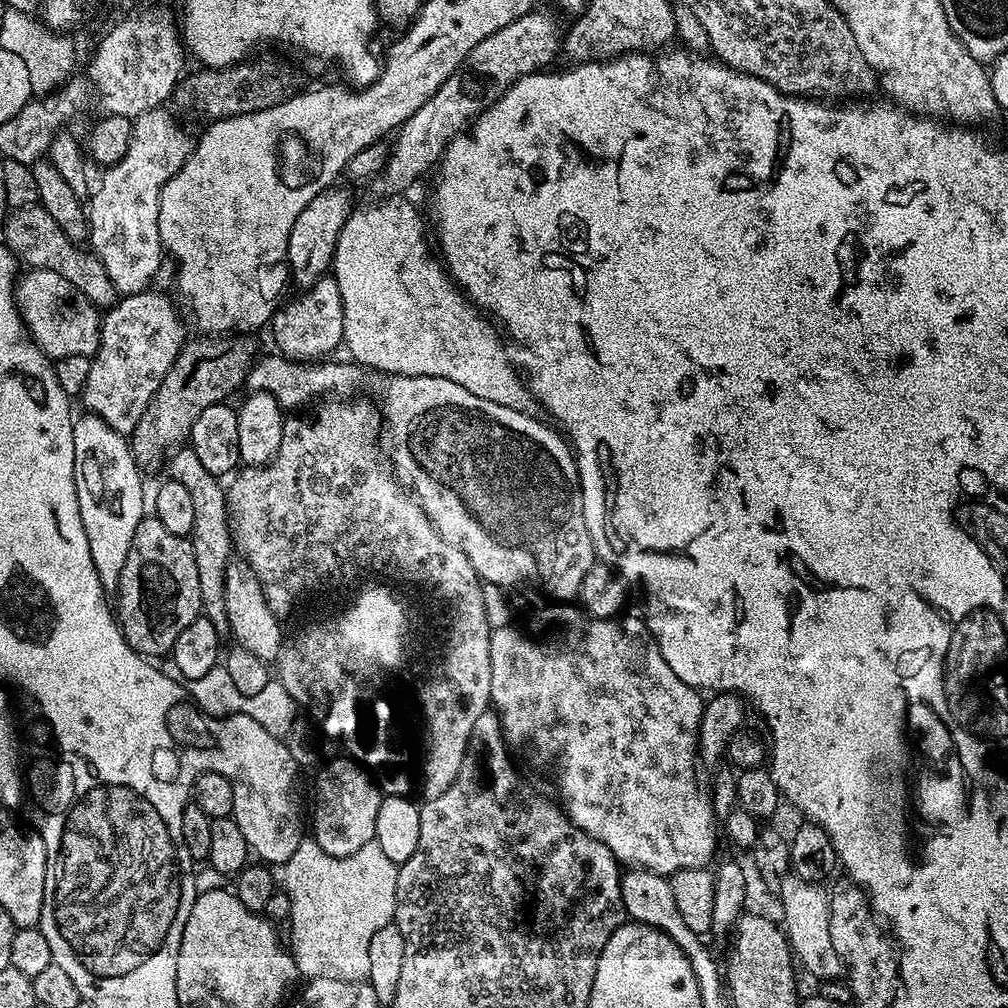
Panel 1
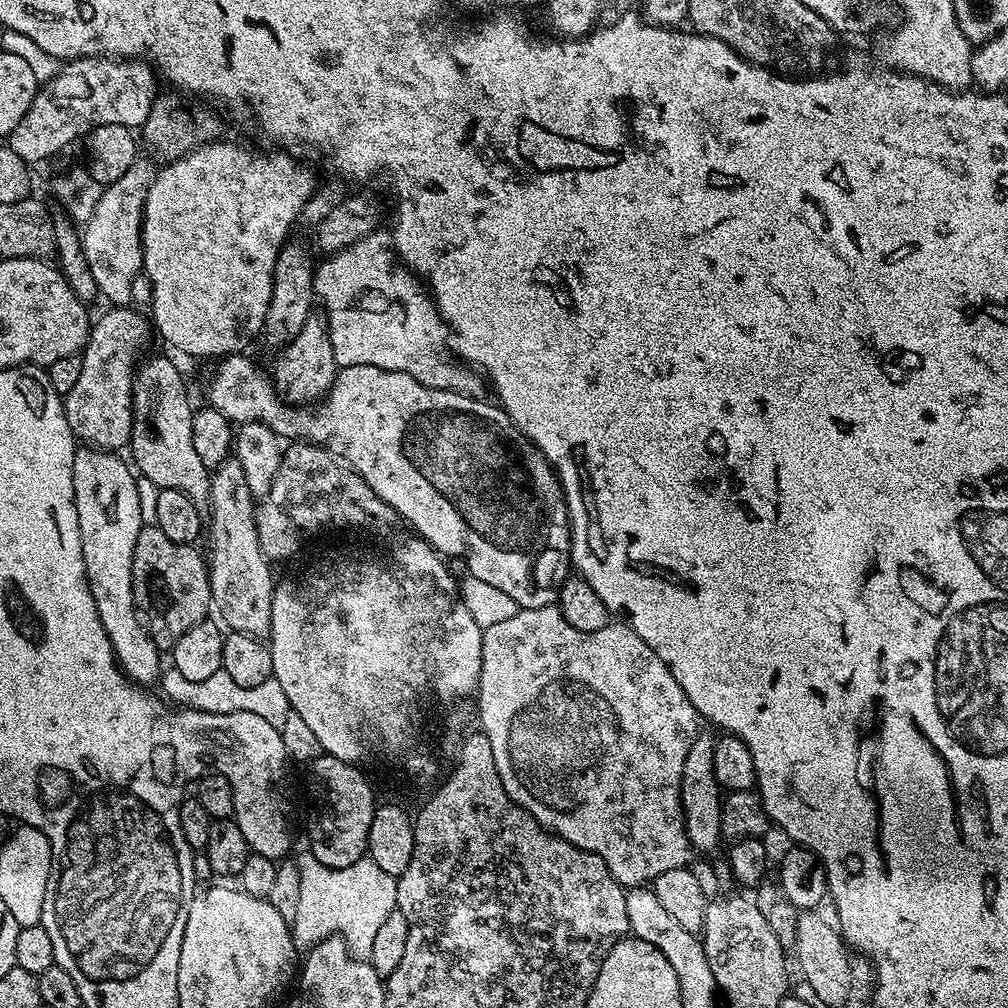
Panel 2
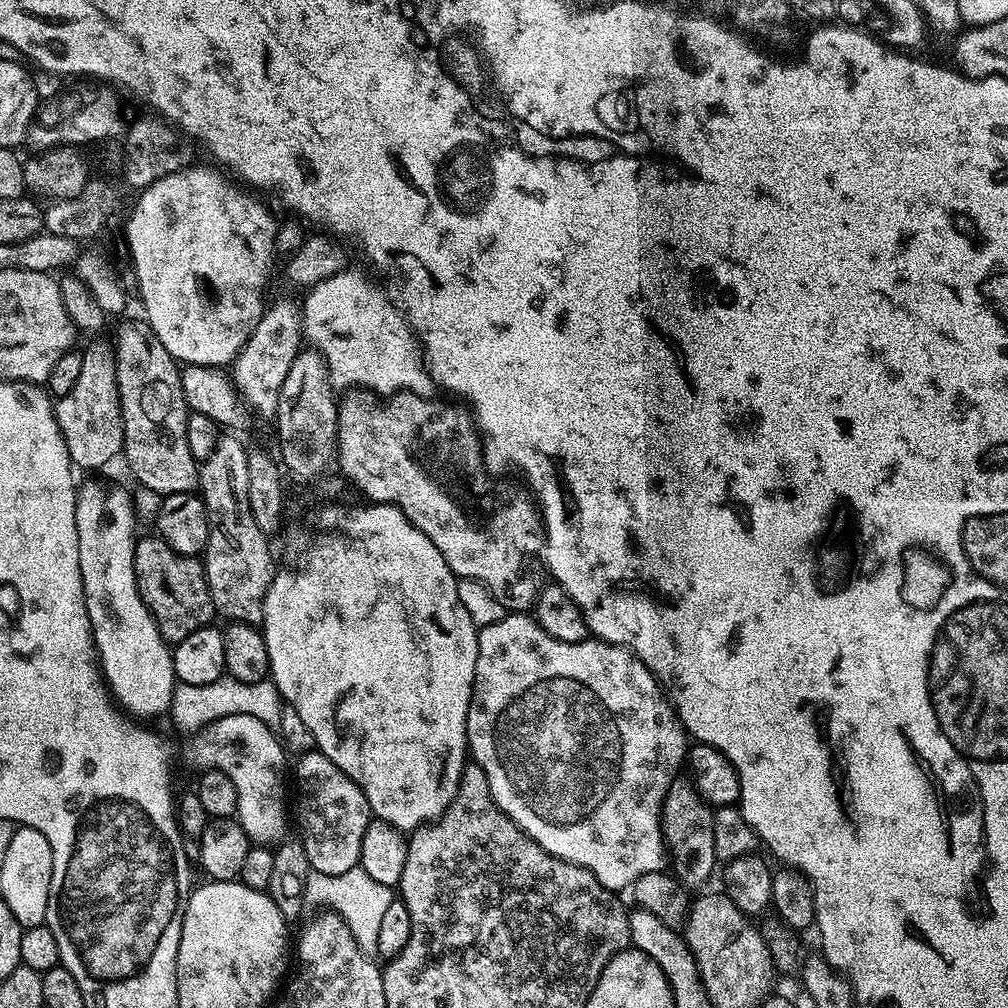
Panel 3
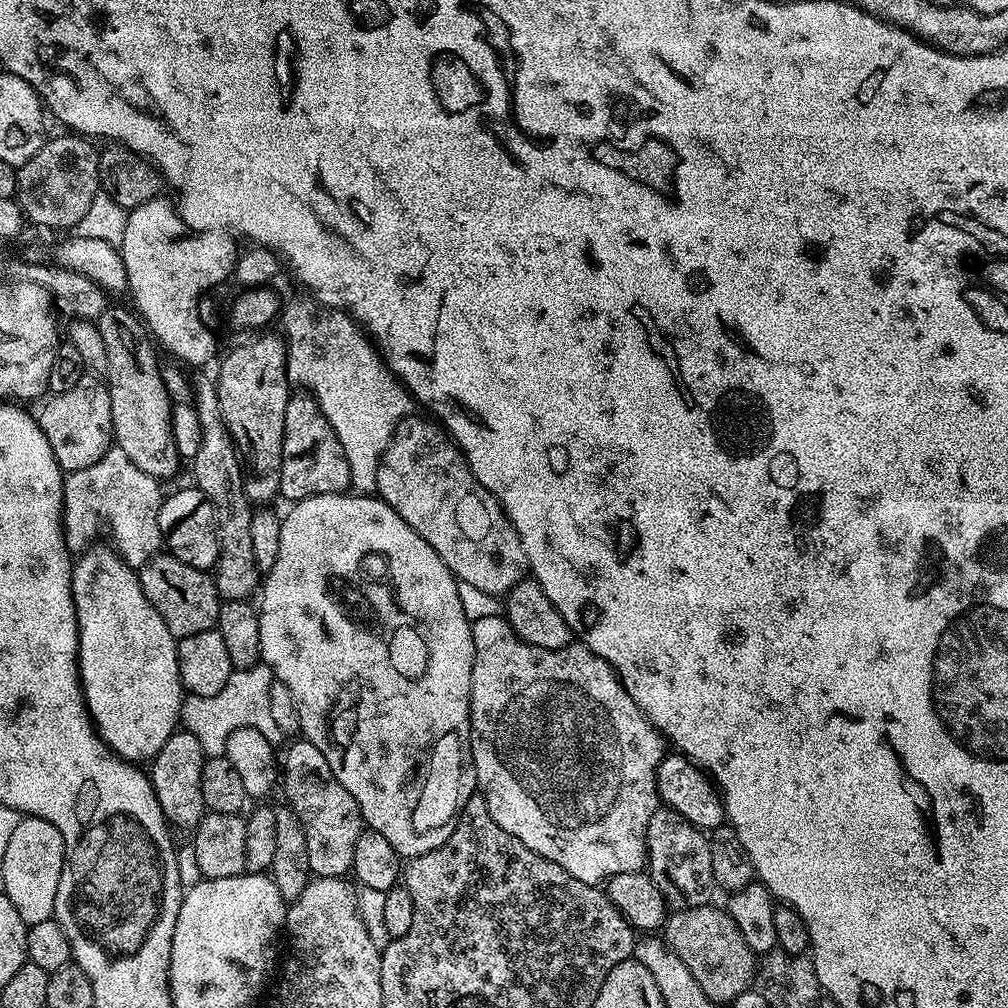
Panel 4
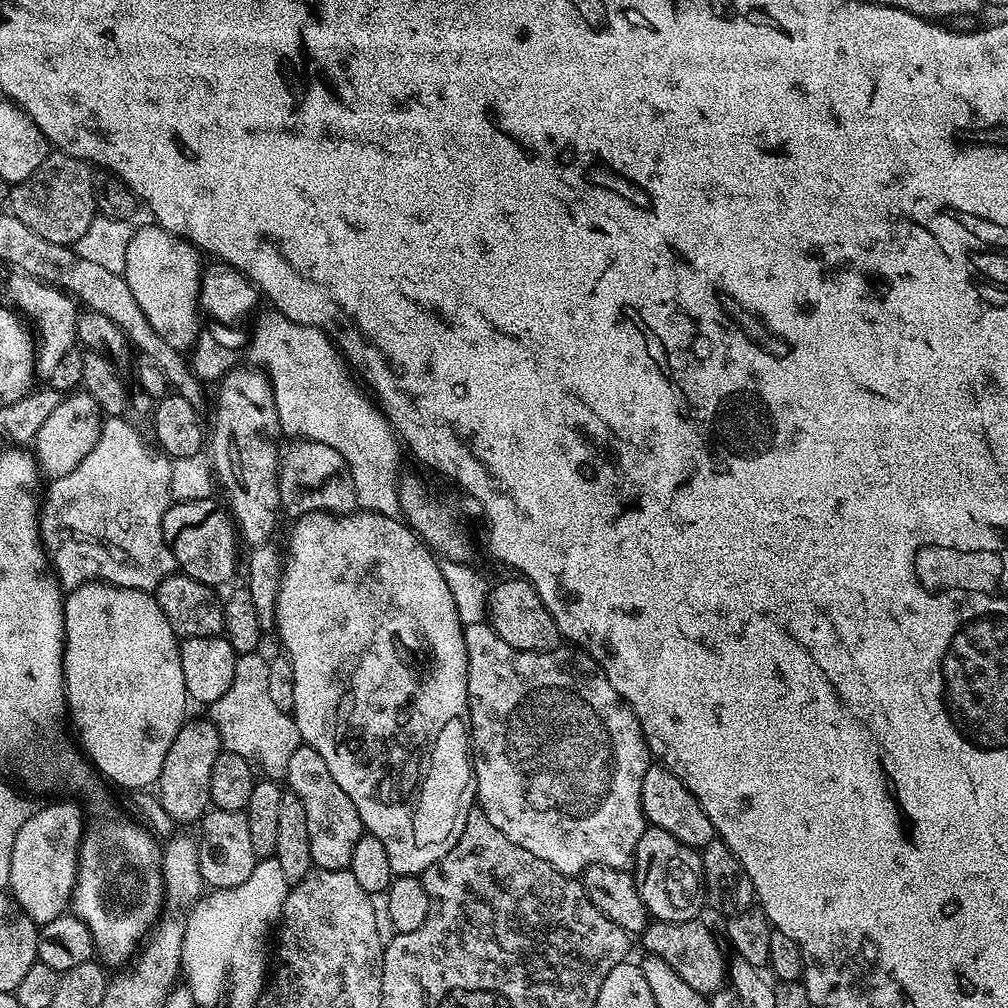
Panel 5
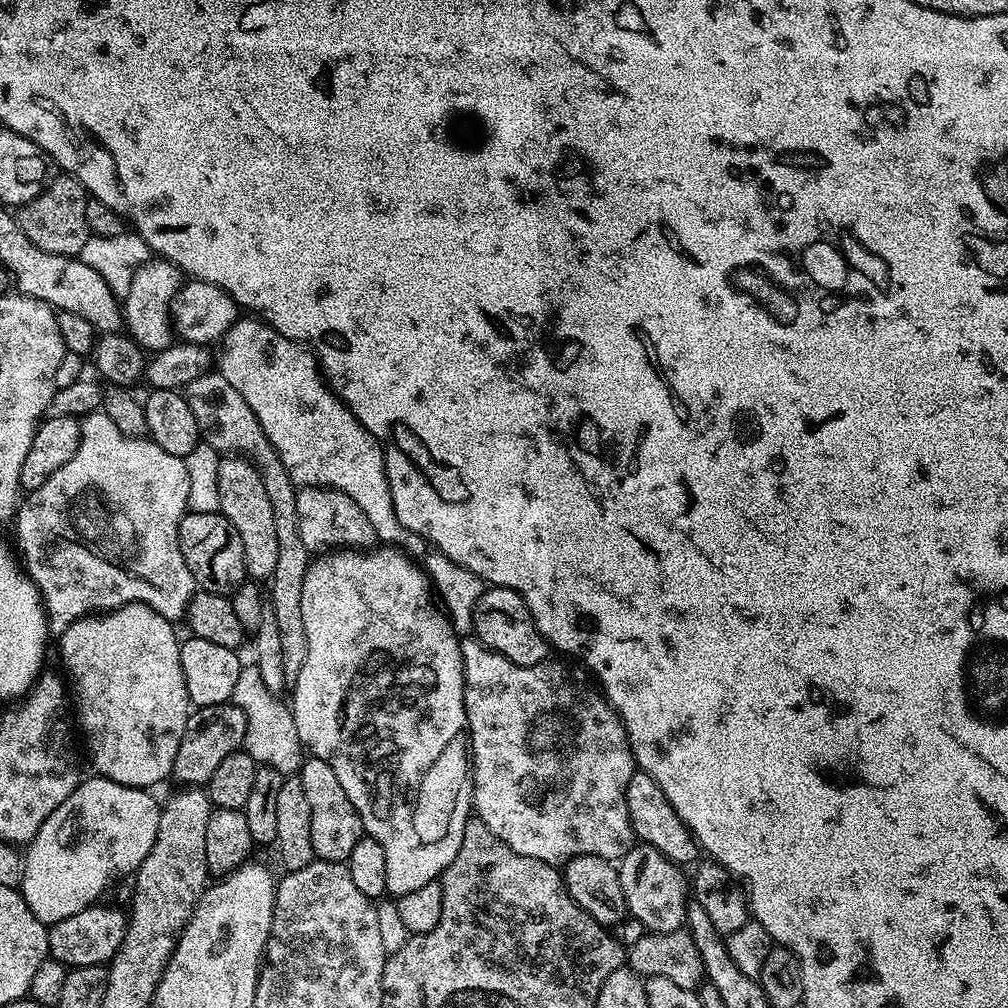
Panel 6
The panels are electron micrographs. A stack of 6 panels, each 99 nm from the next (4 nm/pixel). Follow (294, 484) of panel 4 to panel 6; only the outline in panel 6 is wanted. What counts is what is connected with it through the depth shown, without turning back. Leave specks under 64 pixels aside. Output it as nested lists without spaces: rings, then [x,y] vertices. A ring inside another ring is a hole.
[[[319,486],[301,487],[296,494],[296,510],[298,534],[310,550],[362,550],[377,543],[374,526],[362,514],[358,502],[344,492]]]

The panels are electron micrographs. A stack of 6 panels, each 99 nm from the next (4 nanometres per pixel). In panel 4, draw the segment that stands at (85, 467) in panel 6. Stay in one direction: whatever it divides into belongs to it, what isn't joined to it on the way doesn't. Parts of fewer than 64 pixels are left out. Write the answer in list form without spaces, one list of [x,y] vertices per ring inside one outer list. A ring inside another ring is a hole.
[[[115,446],[94,466],[86,470],[67,473],[64,477],[64,540],[68,551],[79,554],[97,543],[96,536],[108,531],[111,547],[137,570],[144,567],[147,560],[161,555],[160,502],[161,481],[155,476],[138,470],[134,462],[123,450]]]

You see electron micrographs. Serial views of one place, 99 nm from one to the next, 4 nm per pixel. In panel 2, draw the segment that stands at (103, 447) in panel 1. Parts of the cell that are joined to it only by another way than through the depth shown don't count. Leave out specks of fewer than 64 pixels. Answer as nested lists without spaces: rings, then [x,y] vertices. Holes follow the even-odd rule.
[[[80,446],[76,449],[74,498],[82,538],[82,558],[90,594],[94,598],[94,606],[98,606],[98,618],[102,618],[102,626],[112,643],[116,663],[132,683],[152,686],[162,676],[162,652],[149,638],[140,614],[132,604],[134,542],[138,542],[138,534],[145,527],[146,520],[144,508],[140,505],[137,477],[133,469],[116,456],[119,455],[115,451],[103,448]]]

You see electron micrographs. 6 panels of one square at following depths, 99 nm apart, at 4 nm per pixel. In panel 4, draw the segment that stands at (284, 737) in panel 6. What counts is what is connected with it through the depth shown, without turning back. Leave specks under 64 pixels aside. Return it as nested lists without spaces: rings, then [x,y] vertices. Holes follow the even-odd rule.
[[[259,662],[246,669],[235,669],[230,678],[226,678],[226,686],[222,686],[218,694],[210,698],[188,696],[185,699],[180,705],[180,719],[187,732],[198,738],[205,757],[223,753],[230,734],[239,728],[258,730],[273,746],[281,743],[280,731],[270,715],[270,686],[273,679],[272,667]]]

